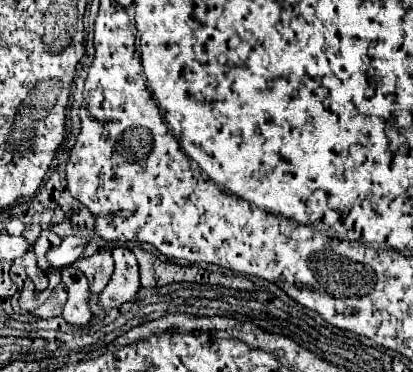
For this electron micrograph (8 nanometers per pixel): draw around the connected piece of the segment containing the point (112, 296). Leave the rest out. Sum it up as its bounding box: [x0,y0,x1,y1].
[99,247,141,309]

